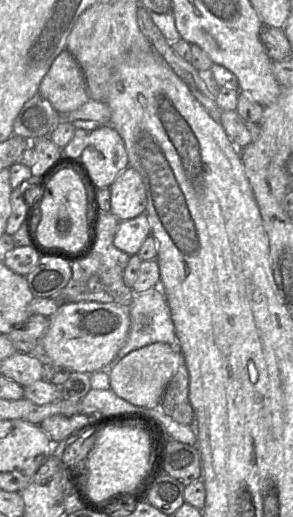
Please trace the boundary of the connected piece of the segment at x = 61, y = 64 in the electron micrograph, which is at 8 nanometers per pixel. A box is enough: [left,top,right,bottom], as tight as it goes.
[39,49,89,114]

